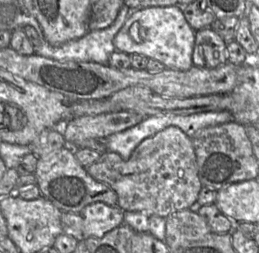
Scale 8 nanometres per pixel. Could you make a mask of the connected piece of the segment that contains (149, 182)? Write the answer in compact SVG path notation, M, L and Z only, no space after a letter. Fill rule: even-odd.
M176 126L167 127L143 140L128 160L123 160L118 153L107 151L84 168L95 180L107 184L116 192L116 206L121 210L165 219L174 212L189 209L203 187L192 140Z

